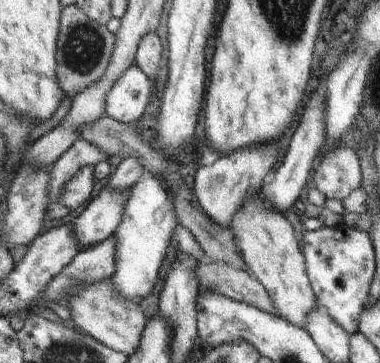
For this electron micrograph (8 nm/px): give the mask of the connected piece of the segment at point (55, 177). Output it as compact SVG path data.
M79 138L53 164L50 172L50 203L58 202L65 183L79 170L108 161L97 146Z

